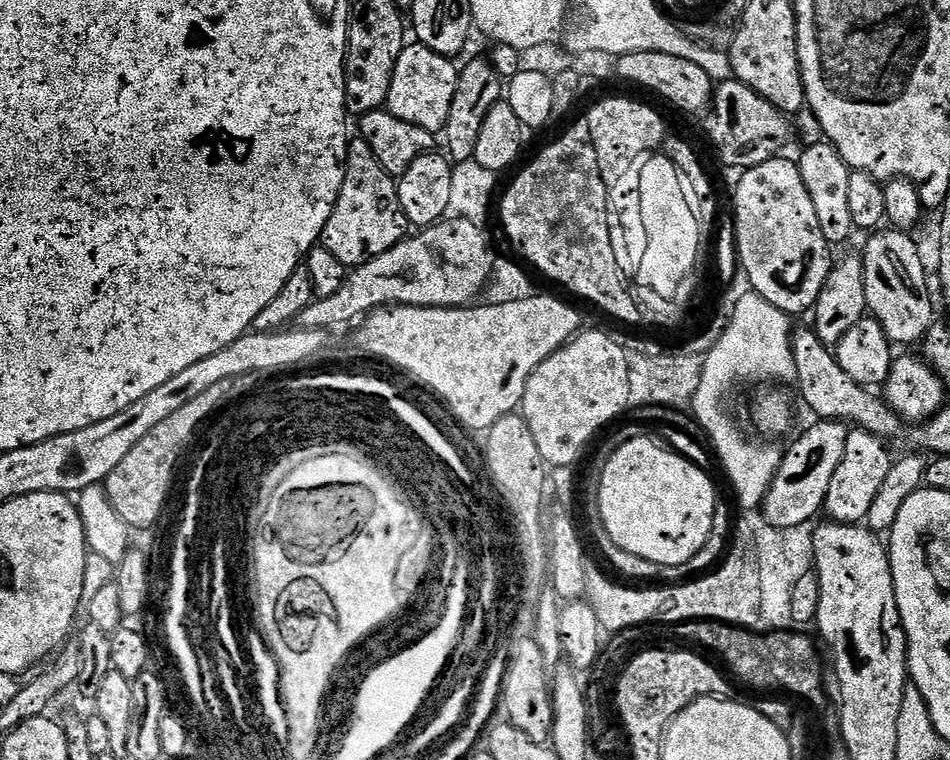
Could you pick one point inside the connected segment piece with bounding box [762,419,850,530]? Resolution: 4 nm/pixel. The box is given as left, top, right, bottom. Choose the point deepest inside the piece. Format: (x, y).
(797, 493)

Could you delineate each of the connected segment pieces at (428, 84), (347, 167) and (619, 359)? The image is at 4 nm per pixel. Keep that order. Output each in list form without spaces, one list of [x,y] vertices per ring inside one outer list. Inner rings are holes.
[[[419,42],[405,43],[402,54],[398,54],[398,62],[394,66],[394,74],[390,78],[390,90],[388,91],[387,111],[394,113],[402,122],[410,122],[422,130],[433,134],[443,133],[446,126],[446,118],[450,114],[450,106],[454,102],[454,90],[458,79],[458,68],[449,57],[430,50]]]
[[[353,140],[352,145],[347,145],[342,160],[344,181],[336,205],[319,238],[322,247],[330,250],[330,254],[334,254],[334,258],[338,258],[338,262],[345,266],[365,264],[378,254],[386,254],[406,236],[406,221],[398,202],[397,181],[372,157],[370,146],[365,140]]]
[[[581,331],[579,334],[572,337],[564,347],[559,348],[556,353],[550,358],[546,358],[542,363],[536,367],[531,378],[526,382],[524,390],[524,398],[522,401],[522,415],[524,421],[528,423],[530,434],[534,434],[534,446],[538,446],[538,454],[543,458],[545,465],[566,467],[568,465],[575,465],[575,460],[579,458],[584,452],[584,447],[592,440],[592,435],[595,434],[599,428],[604,428],[611,422],[615,416],[620,416],[624,412],[624,408],[629,407],[628,392],[627,392],[627,351],[625,346],[619,344],[612,336],[607,336],[604,332],[587,332]]]

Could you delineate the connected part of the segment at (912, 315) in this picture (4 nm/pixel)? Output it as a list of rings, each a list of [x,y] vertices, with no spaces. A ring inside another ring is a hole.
[[[876,230],[864,244],[862,251],[862,263],[864,265],[864,290],[866,302],[871,319],[878,321],[886,338],[893,345],[916,344],[919,345],[932,328],[932,300],[928,297],[928,276],[924,273],[924,260],[916,249],[916,244],[911,240],[909,233],[904,230]]]

